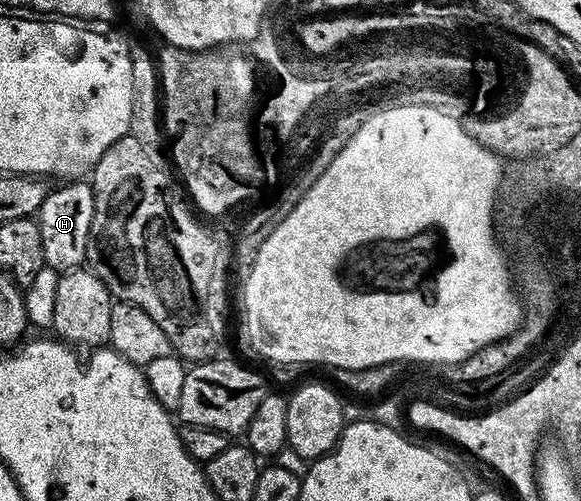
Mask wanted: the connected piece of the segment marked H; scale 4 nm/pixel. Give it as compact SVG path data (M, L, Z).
M69 181L50 190L35 216L39 225L39 237L43 237L45 266L64 273L76 271L85 263L87 237L91 233L91 217L94 213L95 197L88 182Z

